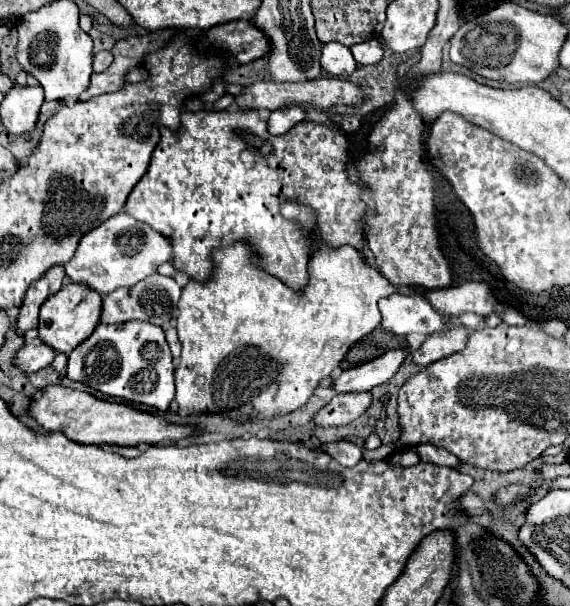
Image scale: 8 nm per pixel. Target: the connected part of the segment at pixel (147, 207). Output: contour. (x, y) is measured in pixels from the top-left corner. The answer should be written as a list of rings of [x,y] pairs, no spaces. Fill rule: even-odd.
[[[202,110],[202,112],[182,112],[182,126],[180,126],[180,130],[178,132],[172,132],[172,130],[168,130],[168,128],[164,128],[164,130],[160,130],[162,132],[162,138],[160,138],[160,142],[158,142],[158,146],[156,146],[156,150],[154,150],[154,154],[152,154],[152,160],[150,160],[150,166],[148,166],[148,172],[142,176],[142,180],[134,186],[134,190],[130,192],[130,196],[128,196],[128,202],[126,202],[126,212],[128,214],[132,214],[134,218],[138,218],[138,220],[142,220],[142,222],[146,222],[150,228],[154,228],[154,230],[158,230],[160,234],[164,234],[170,242],[172,242],[172,262],[174,262],[174,268],[176,270],[180,270],[180,272],[184,272],[190,280],[196,280],[196,282],[208,282],[208,278],[212,278],[212,252],[216,250],[216,248],[226,248],[226,246],[230,246],[230,244],[234,244],[234,242],[250,242],[250,248],[252,248],[252,252],[256,254],[256,258],[258,258],[258,262],[256,262],[256,266],[260,268],[260,270],[264,270],[264,272],[268,272],[268,274],[272,274],[272,276],[276,276],[278,280],[282,280],[286,286],[290,286],[296,294],[300,294],[306,286],[308,286],[308,260],[310,260],[310,256],[312,256],[312,252],[320,246],[320,248],[332,248],[332,250],[336,250],[336,248],[340,248],[340,246],[354,246],[362,256],[364,256],[364,240],[366,240],[366,236],[364,236],[364,214],[368,212],[368,206],[366,206],[366,202],[362,202],[362,198],[360,198],[360,192],[362,192],[362,188],[360,188],[360,182],[350,182],[350,178],[348,178],[348,170],[346,170],[346,166],[348,166],[348,162],[352,160],[350,156],[348,156],[348,138],[346,138],[346,134],[344,132],[340,132],[340,130],[336,130],[336,128],[328,128],[328,126],[324,126],[324,124],[316,124],[316,122],[308,122],[308,120],[304,120],[304,122],[300,122],[300,124],[296,124],[294,128],[290,128],[286,134],[282,134],[282,136],[272,136],[270,132],[268,132],[268,122],[264,120],[264,118],[260,118],[260,114],[256,112],[256,110],[246,110],[246,112],[228,112],[228,110],[224,110],[224,112],[208,112],[208,110]],[[284,200],[298,200],[298,202],[302,202],[302,204],[306,204],[306,206],[310,206],[312,208],[312,212],[316,214],[316,226],[314,226],[314,230],[304,230],[300,224],[294,224],[292,220],[288,220],[288,218],[284,218],[282,214],[280,214],[280,204],[284,202]]]

